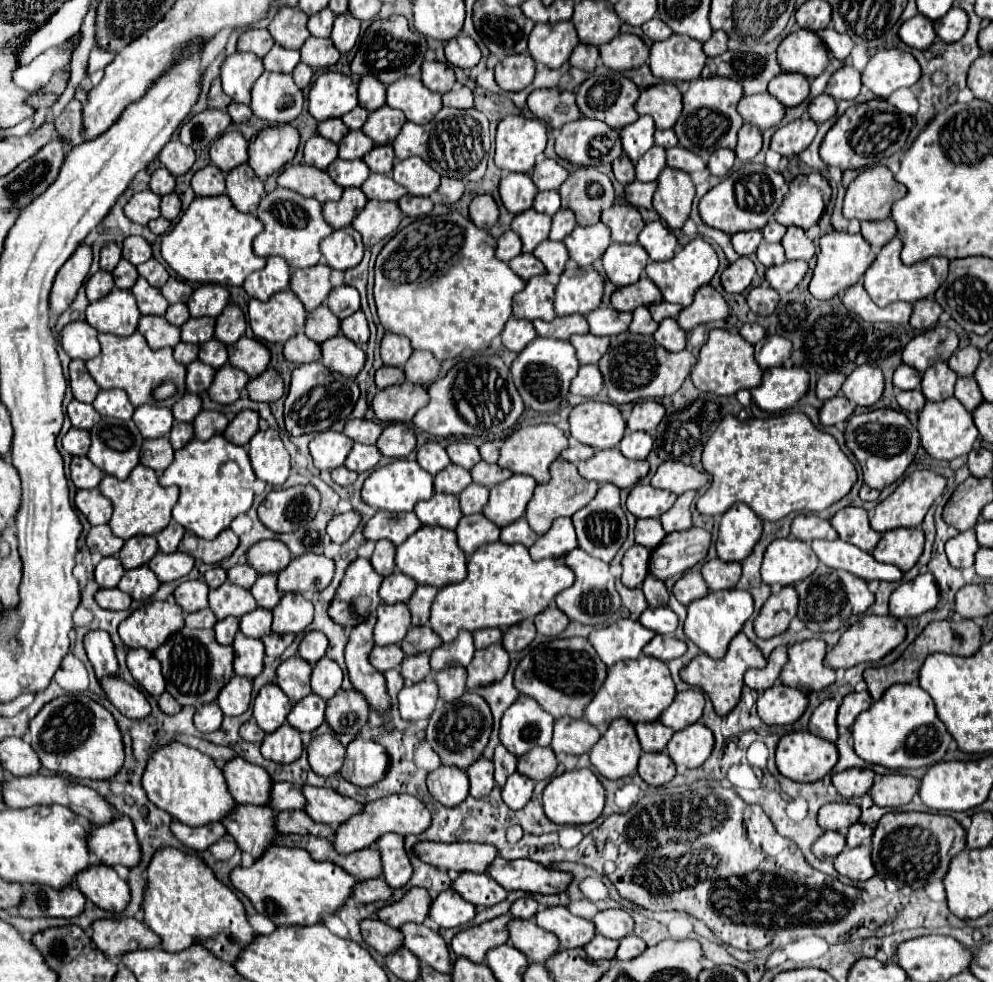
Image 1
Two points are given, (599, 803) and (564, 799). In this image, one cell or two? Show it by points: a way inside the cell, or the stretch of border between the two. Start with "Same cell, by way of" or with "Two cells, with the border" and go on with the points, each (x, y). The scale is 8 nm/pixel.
Same cell, by way of (581, 792)

